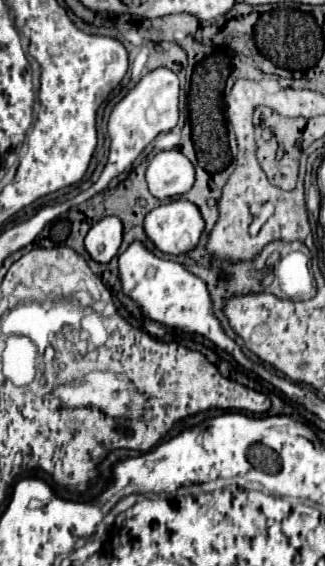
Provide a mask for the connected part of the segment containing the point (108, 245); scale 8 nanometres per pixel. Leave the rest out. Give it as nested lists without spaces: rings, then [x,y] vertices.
[[[105,216],[85,236],[85,248],[95,262],[107,264],[119,250],[123,224],[117,216]]]

